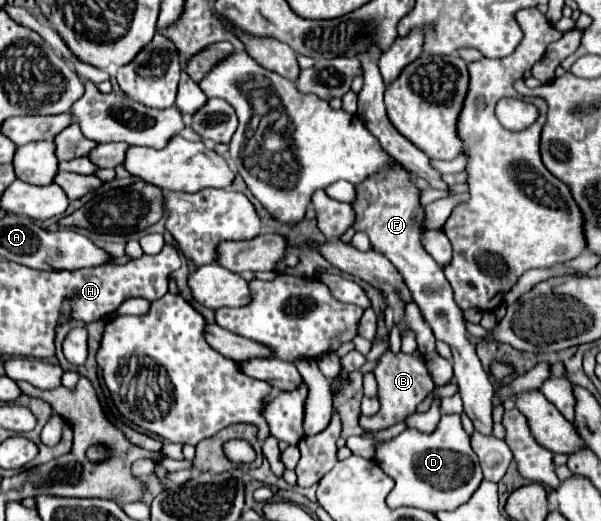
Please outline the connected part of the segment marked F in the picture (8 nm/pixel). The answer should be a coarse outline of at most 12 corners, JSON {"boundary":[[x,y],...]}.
{"boundary":[[401,165],[357,185],[355,229],[401,273],[453,353],[475,431],[493,385],[443,267],[421,245],[419,191]]}

